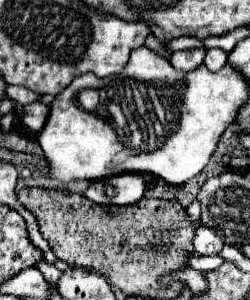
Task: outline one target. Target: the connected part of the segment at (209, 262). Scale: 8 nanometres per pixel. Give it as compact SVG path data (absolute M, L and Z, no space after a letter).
M191 255L191 257L187 257L185 261L187 261L187 265L191 265L191 267L197 269L197 271L213 271L213 269L217 269L217 267L223 263L223 259L221 259L219 255L213 255L213 257Z

